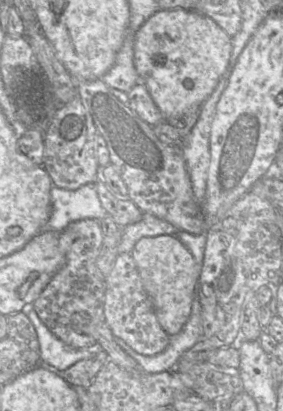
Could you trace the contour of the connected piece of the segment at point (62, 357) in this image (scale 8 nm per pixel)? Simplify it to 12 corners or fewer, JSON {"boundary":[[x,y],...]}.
{"boundary":[[32,305],[22,313],[39,341],[42,365],[63,372],[76,362],[93,357],[100,347],[73,349],[54,336]]}

